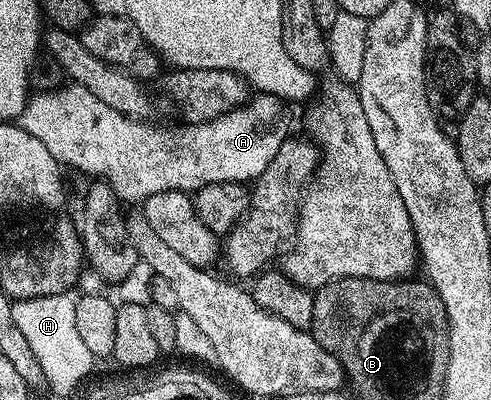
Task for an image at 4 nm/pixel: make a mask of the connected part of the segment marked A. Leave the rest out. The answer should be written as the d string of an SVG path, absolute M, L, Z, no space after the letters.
M74 82L64 83L62 88L55 88L51 92L36 91L34 95L28 99L23 113L17 117L19 127L24 128L29 134L33 134L33 138L37 138L37 142L45 145L45 150L49 150L49 154L53 154L53 158L59 161L60 165L66 166L68 169L76 168L79 172L84 172L87 176L95 176L102 183L107 184L115 193L119 195L120 201L136 200L142 202L149 199L153 194L161 194L165 190L173 190L174 192L194 193L195 189L212 184L213 182L254 182L258 177L265 173L269 162L277 155L277 150L281 149L281 144L292 135L291 130L291 108L292 105L288 101L277 98L276 96L265 96L255 94L248 99L247 103L241 108L235 108L229 114L219 116L215 120L208 120L206 124L187 124L183 128L150 128L147 122L139 118L123 116L117 110L113 110L113 106L105 106L105 102L101 102L101 98L97 98L97 94L93 94L89 90L85 90L85 86Z

